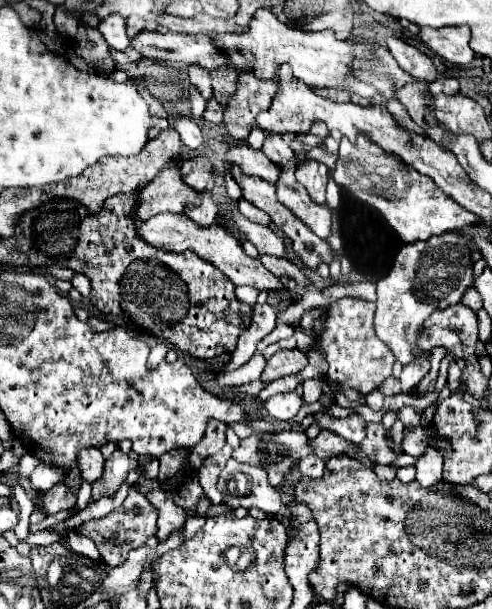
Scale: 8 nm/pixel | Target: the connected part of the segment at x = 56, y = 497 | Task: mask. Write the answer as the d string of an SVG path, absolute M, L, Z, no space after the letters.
M56 483L52 489L48 491L38 491L34 495L36 499L36 509L40 509L44 515L54 515L58 511L66 511L70 507L74 507L76 497L74 493L64 485L64 483Z

